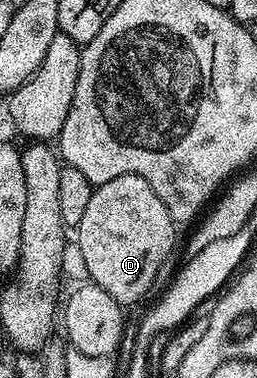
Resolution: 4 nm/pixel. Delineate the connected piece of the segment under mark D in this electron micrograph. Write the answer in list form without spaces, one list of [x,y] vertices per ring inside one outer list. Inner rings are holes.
[[[120,174],[116,178],[112,178],[112,182],[104,182],[95,187],[92,199],[84,210],[84,218],[80,218],[78,223],[76,235],[78,235],[78,252],[82,255],[82,264],[86,267],[87,274],[90,275],[87,277],[101,289],[113,292],[113,297],[118,304],[129,306],[129,304],[136,303],[137,300],[144,299],[146,291],[153,285],[155,286],[158,278],[154,275],[154,270],[157,269],[158,264],[161,264],[162,257],[170,250],[170,241],[176,238],[176,225],[170,217],[170,211],[164,206],[164,202],[160,202],[160,198],[156,198],[156,190],[152,190],[152,186],[148,186],[148,182],[144,182],[144,178],[140,178],[136,174]]]

